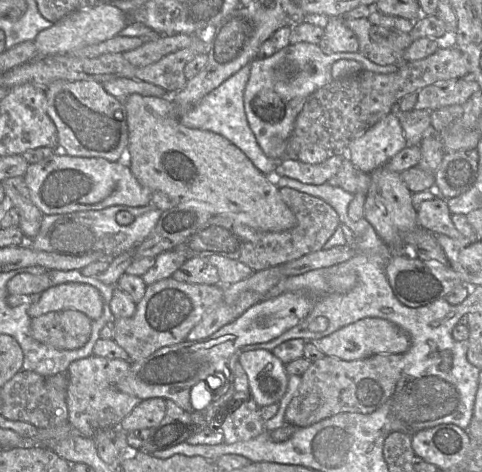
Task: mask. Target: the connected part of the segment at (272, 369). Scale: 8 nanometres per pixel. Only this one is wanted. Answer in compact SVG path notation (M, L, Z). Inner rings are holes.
M264 349L241 352L238 362L248 377L249 391L257 406L278 404L289 381L283 362Z

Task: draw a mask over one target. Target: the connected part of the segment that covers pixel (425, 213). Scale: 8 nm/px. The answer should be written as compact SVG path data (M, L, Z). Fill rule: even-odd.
M438 197L433 200L426 200L415 209L420 228L435 235L444 234L450 238L463 237L453 224L452 214L446 199Z

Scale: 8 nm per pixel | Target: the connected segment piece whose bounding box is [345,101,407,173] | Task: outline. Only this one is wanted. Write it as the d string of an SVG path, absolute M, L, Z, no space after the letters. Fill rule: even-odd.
M400 102L393 111L384 116L363 134L353 139L346 147L346 158L365 173L384 166L387 161L407 146L399 122Z

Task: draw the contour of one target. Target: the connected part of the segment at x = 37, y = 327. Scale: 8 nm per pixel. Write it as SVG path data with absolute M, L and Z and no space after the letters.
M77 310L49 312L31 320L31 336L59 350L76 350L90 339L92 320Z

